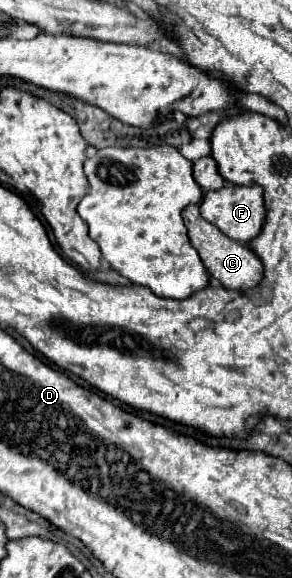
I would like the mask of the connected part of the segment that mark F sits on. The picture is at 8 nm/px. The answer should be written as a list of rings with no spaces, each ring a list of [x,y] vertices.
[[[232,185],[232,187],[222,187],[218,191],[208,191],[206,197],[202,199],[200,213],[206,221],[216,225],[224,235],[238,243],[248,243],[252,237],[256,237],[264,225],[264,197],[262,197],[262,187],[260,185]]]

